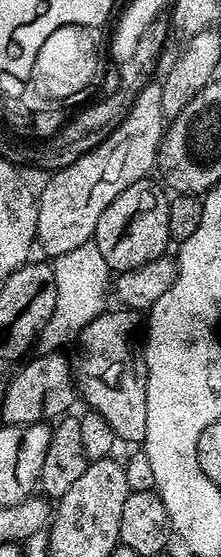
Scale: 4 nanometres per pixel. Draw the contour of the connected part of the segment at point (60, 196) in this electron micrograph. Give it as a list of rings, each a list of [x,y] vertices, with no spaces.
[[[139,94],[134,100],[134,105],[130,107],[128,113],[117,128],[110,135],[100,140],[99,144],[90,152],[80,158],[76,158],[71,165],[55,171],[50,176],[51,180],[42,188],[42,196],[37,197],[38,201],[38,234],[37,243],[42,244],[44,251],[50,258],[57,258],[68,254],[68,250],[76,250],[76,246],[84,246],[91,243],[96,230],[96,222],[100,222],[100,214],[108,210],[108,206],[128,186],[135,184],[137,180],[145,180],[151,175],[158,158],[158,145],[162,143],[162,133],[164,131],[164,117],[160,100],[148,100],[144,104],[144,94]]]

